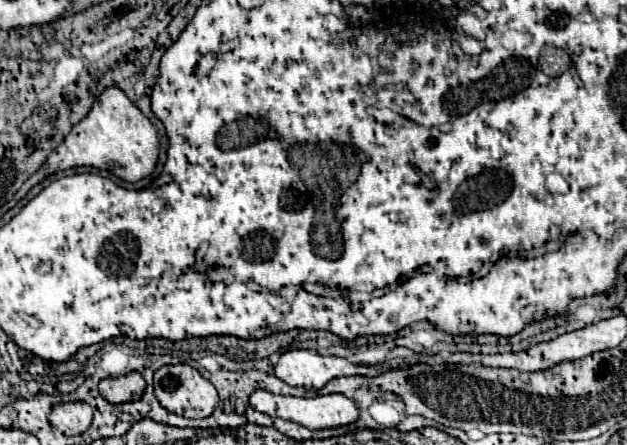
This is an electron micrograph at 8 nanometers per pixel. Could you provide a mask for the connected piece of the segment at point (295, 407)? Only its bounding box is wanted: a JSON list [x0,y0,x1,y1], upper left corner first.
[251,389,359,429]

